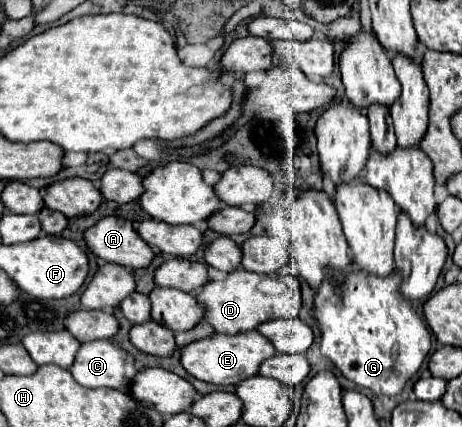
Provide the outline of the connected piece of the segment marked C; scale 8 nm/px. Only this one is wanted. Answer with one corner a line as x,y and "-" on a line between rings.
94,340
80,346
70,372
86,388
124,390
130,386
138,368
134,358
114,342

